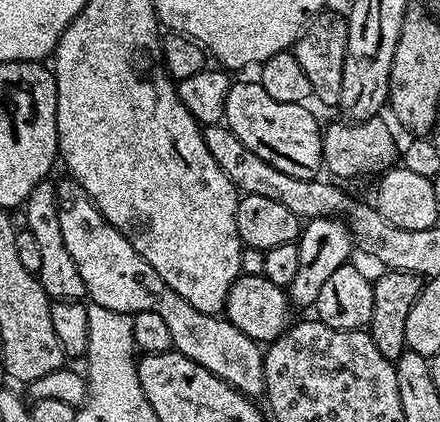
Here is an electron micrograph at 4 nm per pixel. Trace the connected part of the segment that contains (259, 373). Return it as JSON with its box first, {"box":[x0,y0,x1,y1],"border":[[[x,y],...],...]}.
{"box":[56,178,265,398],"border":[[[71,178],[56,181],[57,209],[59,210],[59,230],[63,230],[63,242],[67,242],[67,254],[79,266],[83,278],[85,295],[94,300],[101,310],[119,310],[120,312],[150,312],[159,314],[171,329],[173,348],[181,352],[191,362],[199,362],[211,374],[223,378],[231,387],[238,388],[244,396],[261,398],[265,394],[265,354],[262,345],[251,339],[239,326],[220,315],[204,316],[191,302],[179,298],[159,274],[146,262],[103,218],[95,202]]]}

